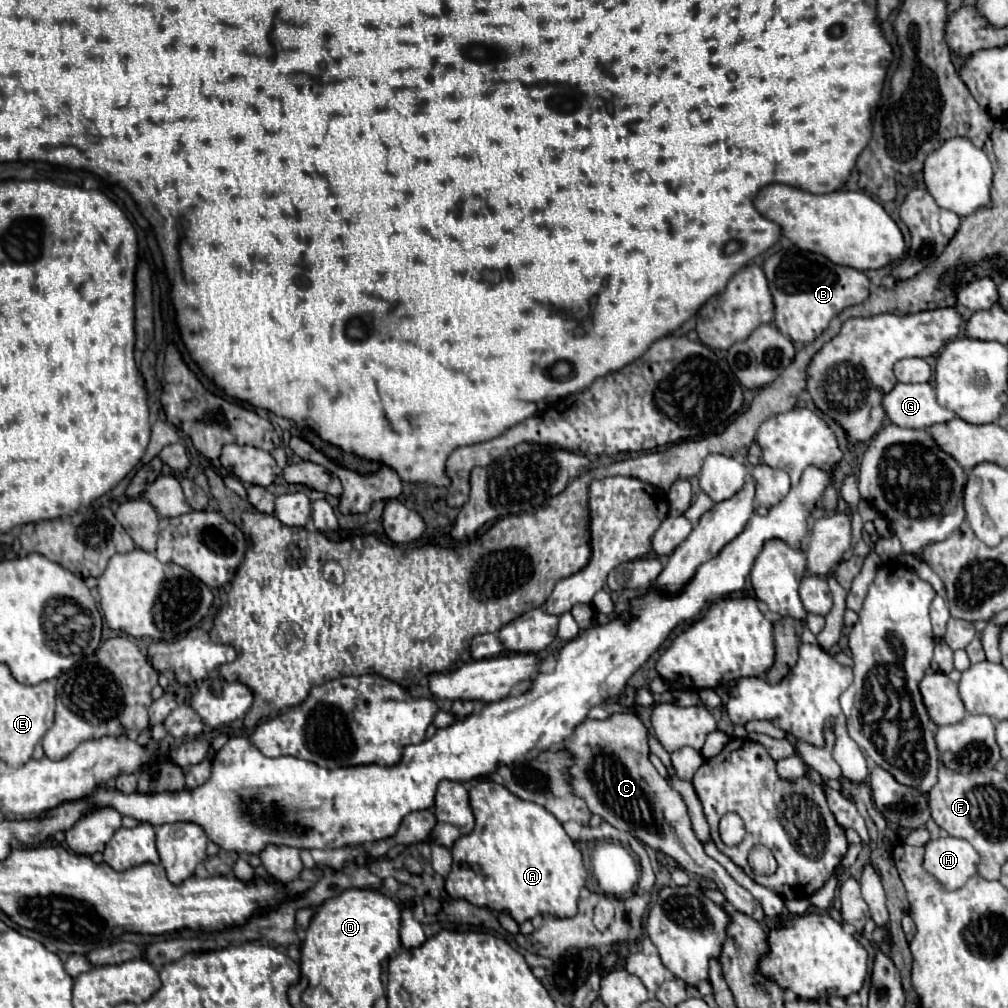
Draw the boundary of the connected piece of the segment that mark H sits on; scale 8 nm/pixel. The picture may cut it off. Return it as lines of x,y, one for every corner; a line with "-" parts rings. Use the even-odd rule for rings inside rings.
936,838
924,846
924,870
932,874
944,890
956,890
976,874
980,856
966,840

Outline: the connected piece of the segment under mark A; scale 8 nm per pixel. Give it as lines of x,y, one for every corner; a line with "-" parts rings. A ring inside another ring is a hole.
488,778
470,790
470,808
476,826
452,848
454,864
446,878
446,892
474,906
508,912
518,924
536,914
572,918
578,912
580,888
586,884
586,868
562,824
540,804
520,800
-
464,866
470,870
468,882
462,882

